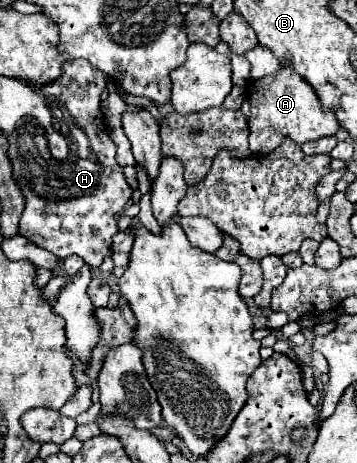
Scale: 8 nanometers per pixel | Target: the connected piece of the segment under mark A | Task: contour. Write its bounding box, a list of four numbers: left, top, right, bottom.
[249,67,339,155]

